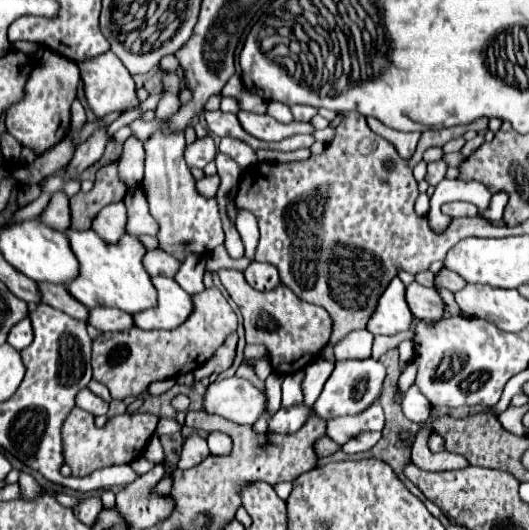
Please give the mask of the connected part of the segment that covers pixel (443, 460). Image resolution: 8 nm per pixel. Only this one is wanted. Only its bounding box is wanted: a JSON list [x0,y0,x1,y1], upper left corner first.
[411,426,467,470]

